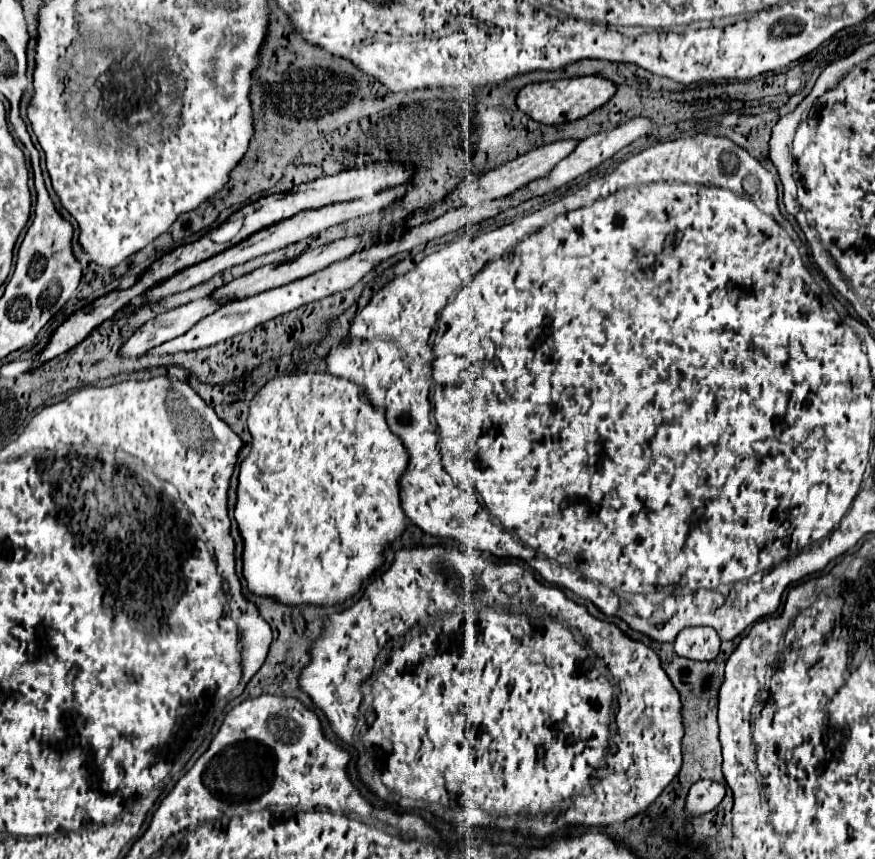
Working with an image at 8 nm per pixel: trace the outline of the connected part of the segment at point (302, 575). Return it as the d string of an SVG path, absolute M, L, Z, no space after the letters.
M299 373L289 374L288 377L276 377L268 381L256 395L254 403L250 405L248 415L248 429L252 433L252 449L250 455L240 465L240 477L238 477L238 501L234 507L234 519L238 523L238 529L244 537L244 577L248 581L248 587L258 595L270 595L286 605L300 605L300 603L314 603L314 605L336 605L344 599L352 597L362 581L376 571L376 567L382 563L382 551L388 545L388 541L394 541L402 529L404 523L404 511L400 507L398 499L398 481L406 469L408 457L402 447L402 441L388 429L384 411L374 409L366 401L362 401L362 391L358 385L346 379L338 379L330 373Z

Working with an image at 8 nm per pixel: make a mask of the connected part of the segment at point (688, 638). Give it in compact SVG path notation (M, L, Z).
M686 627L678 633L674 649L686 659L712 661L720 651L720 639L712 627Z

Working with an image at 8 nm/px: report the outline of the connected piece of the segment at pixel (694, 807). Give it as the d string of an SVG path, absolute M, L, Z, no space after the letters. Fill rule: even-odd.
M698 781L690 787L688 797L686 797L686 805L684 805L684 813L686 819L696 819L700 815L710 813L724 797L724 787L714 783L714 781Z

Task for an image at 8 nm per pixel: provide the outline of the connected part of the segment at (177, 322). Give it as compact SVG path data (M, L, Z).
M210 297L196 299L192 303L180 305L172 311L166 311L162 315L156 315L154 319L146 321L124 345L122 355L126 357L142 357L148 349L166 343L178 335L184 335L196 321L202 317L214 313L222 303L212 301Z

